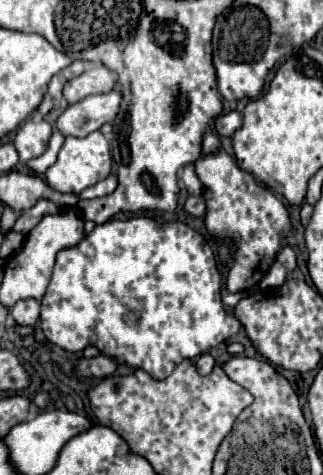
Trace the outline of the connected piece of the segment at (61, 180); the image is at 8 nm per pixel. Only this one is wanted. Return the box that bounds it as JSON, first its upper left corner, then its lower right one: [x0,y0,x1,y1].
[44,131,112,193]

